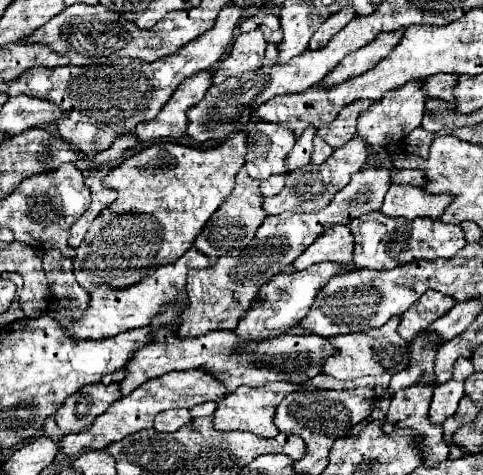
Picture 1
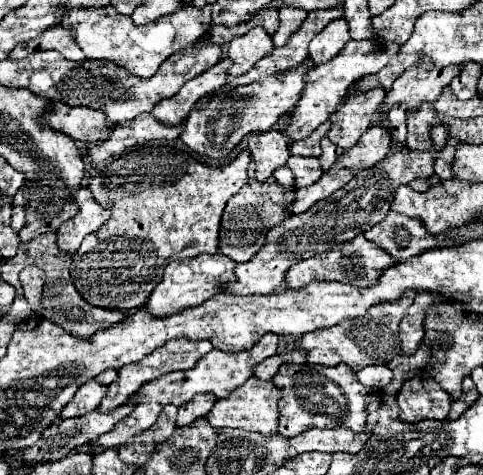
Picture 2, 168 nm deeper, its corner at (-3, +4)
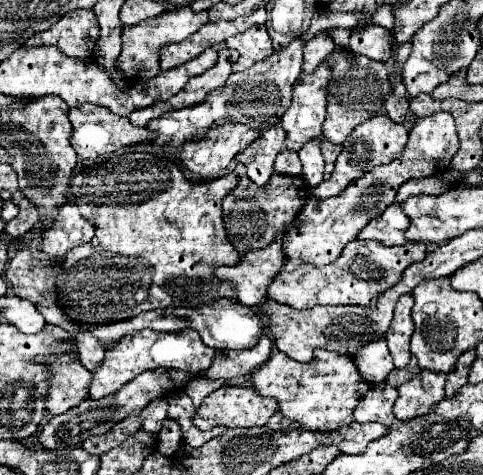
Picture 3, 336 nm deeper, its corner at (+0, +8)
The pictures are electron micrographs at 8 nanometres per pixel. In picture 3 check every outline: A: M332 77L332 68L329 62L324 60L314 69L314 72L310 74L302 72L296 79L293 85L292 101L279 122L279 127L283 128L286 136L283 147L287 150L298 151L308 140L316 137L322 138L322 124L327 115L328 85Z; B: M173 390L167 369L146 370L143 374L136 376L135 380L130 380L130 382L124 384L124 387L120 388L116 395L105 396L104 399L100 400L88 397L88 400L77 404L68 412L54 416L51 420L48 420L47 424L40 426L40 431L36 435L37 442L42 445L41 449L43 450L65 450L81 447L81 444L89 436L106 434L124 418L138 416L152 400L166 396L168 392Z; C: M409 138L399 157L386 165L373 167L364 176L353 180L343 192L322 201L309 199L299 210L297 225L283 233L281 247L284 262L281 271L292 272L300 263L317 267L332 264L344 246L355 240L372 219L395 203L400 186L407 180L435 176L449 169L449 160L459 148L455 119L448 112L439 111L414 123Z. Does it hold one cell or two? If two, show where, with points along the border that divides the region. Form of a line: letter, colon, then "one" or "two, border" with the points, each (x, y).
A: one
B: one
C: one

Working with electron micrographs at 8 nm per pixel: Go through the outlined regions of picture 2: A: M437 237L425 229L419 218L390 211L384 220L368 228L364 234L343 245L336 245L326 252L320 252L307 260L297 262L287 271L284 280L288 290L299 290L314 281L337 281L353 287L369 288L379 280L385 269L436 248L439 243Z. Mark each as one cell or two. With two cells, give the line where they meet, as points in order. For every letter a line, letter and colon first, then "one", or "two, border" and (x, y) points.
A: two, border (364, 234), (367, 239), (382, 247), (398, 261)

